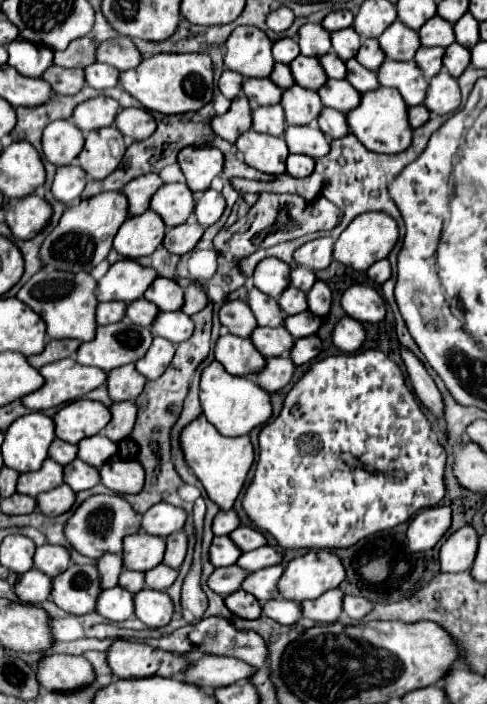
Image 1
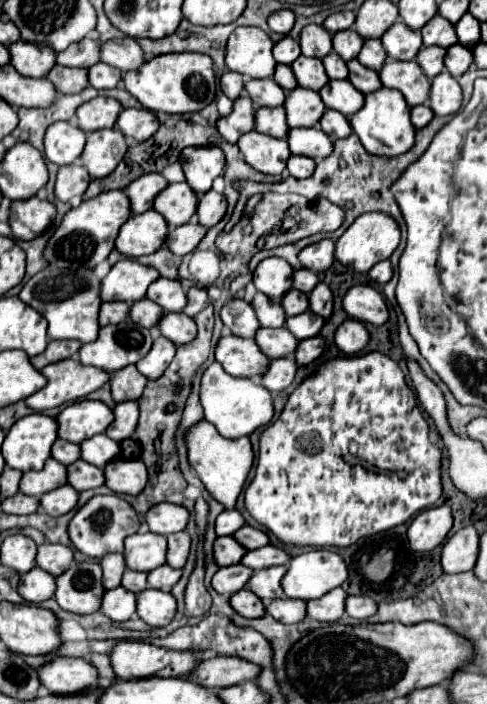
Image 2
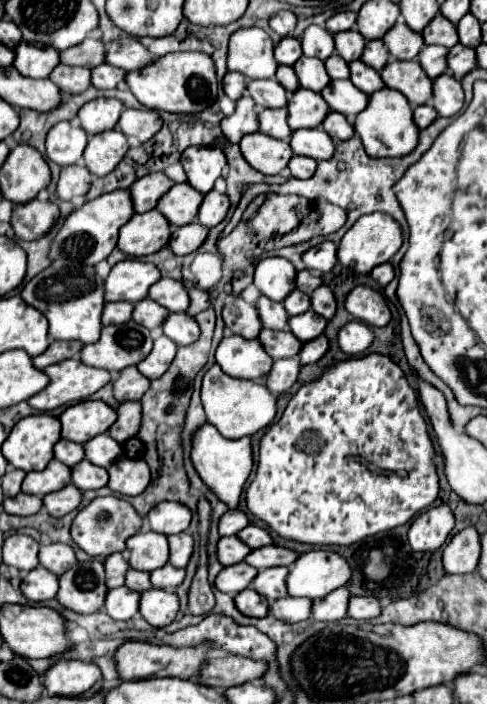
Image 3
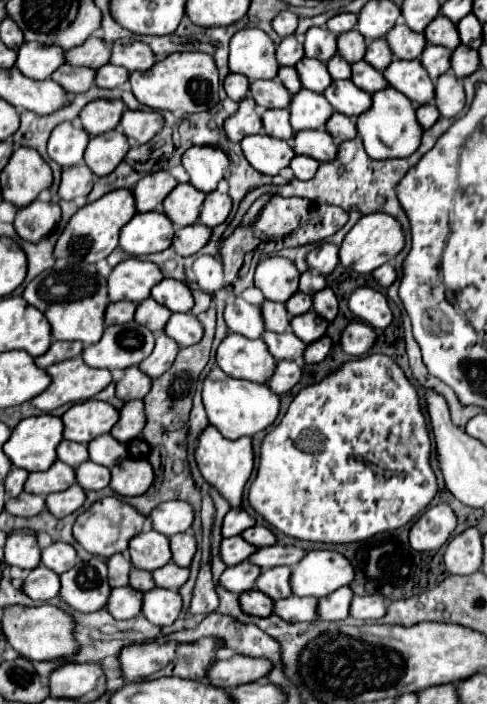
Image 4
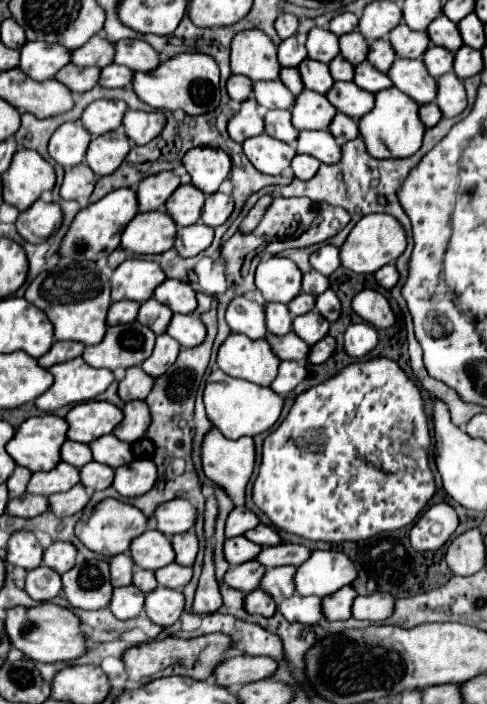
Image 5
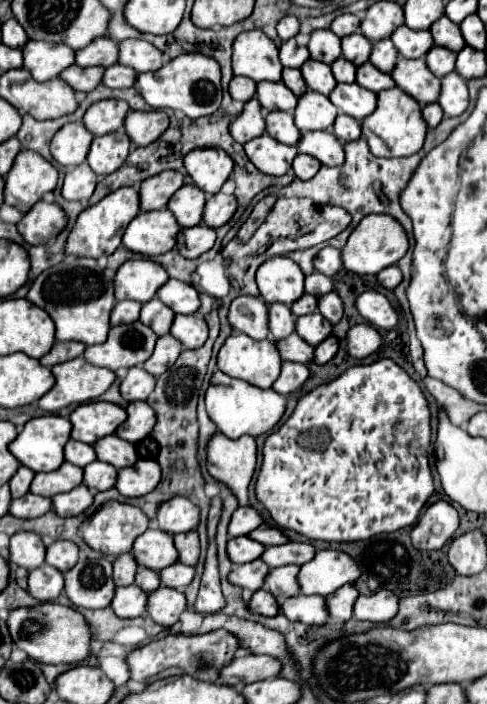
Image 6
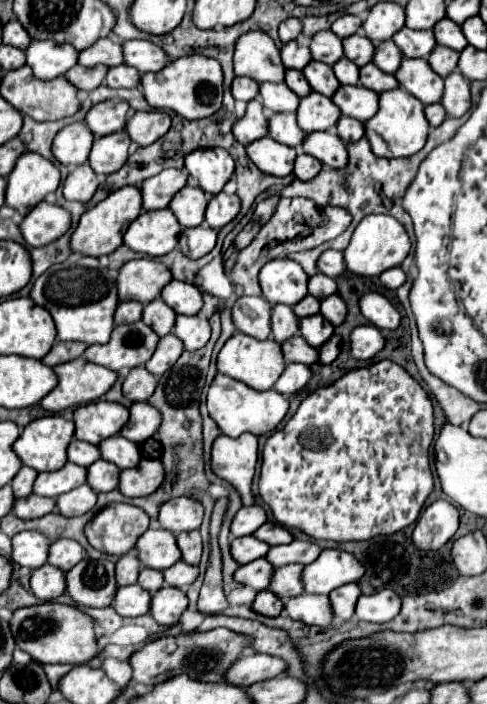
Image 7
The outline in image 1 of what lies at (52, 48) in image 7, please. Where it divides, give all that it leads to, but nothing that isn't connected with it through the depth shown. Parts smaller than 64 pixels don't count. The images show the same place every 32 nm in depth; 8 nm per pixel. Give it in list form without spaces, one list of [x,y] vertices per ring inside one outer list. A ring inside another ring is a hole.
[[[22,38],[8,44],[8,54],[8,64],[14,66],[22,76],[30,78],[40,78],[42,72],[46,72],[46,68],[54,64],[52,48],[46,48],[42,44],[30,44]]]

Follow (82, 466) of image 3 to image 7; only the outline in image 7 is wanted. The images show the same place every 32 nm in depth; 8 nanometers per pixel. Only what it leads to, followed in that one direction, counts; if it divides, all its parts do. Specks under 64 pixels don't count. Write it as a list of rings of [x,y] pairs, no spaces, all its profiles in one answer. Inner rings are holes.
[[[98,460],[88,468],[88,484],[96,492],[112,492],[118,488],[120,468],[108,460]]]

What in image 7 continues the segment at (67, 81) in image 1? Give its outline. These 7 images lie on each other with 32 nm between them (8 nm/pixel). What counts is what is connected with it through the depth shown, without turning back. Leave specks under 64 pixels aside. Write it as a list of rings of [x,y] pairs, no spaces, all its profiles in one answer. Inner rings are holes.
[[[76,64],[72,70],[68,70],[64,74],[64,78],[68,78],[78,90],[88,90],[90,92],[104,82],[106,72],[108,72],[106,64],[98,64],[98,66],[92,66],[92,68]]]

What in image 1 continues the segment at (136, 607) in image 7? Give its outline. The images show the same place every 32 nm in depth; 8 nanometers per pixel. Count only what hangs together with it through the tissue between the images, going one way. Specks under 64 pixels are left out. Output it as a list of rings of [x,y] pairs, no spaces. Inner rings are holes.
[[[116,586],[110,590],[102,590],[98,596],[96,612],[112,622],[128,620],[134,614],[134,594]]]

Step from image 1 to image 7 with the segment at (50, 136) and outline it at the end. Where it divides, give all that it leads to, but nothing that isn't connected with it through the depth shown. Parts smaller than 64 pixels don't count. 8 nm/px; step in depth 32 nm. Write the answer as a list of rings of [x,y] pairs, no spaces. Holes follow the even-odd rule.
[[[74,122],[58,132],[52,144],[52,154],[64,166],[80,166],[88,162],[90,148],[94,144],[94,134],[84,122]]]

